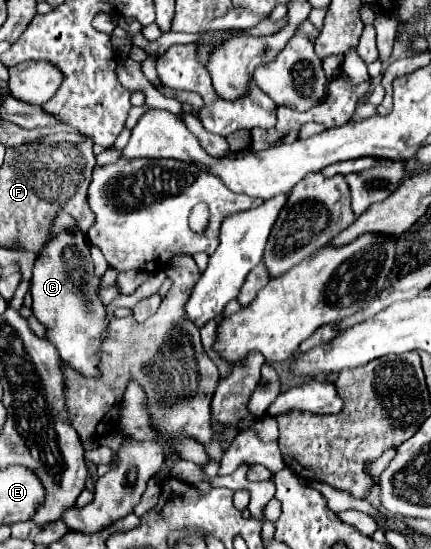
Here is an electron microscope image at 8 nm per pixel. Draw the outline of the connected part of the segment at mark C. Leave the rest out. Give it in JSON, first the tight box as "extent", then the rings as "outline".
{"extent":[32,212,108,378],"outline":[[[60,212],[54,222],[52,240],[40,250],[32,274],[32,312],[46,328],[46,340],[54,344],[64,364],[78,370],[86,378],[98,376],[100,346],[108,336],[106,306],[100,300],[102,276],[94,274],[90,244],[78,232],[74,220]]]}

